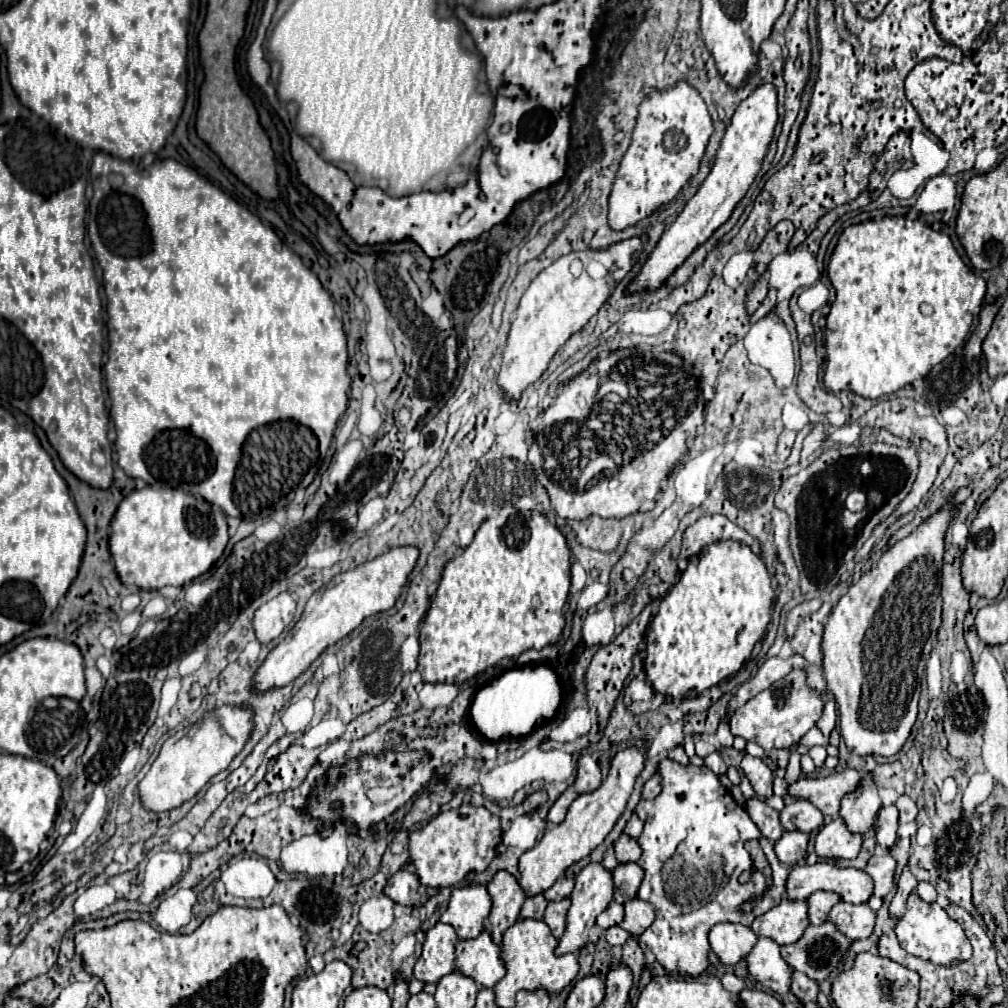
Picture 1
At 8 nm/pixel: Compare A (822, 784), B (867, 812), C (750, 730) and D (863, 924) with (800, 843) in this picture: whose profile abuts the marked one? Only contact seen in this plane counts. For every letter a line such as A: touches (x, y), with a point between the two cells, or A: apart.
A: apart
B: apart
C: apart
D: apart

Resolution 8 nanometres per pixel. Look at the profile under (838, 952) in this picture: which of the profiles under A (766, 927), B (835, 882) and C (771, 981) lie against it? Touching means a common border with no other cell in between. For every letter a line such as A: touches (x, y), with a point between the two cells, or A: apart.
A: touches (798, 939)
B: apart
C: touches (785, 960)

